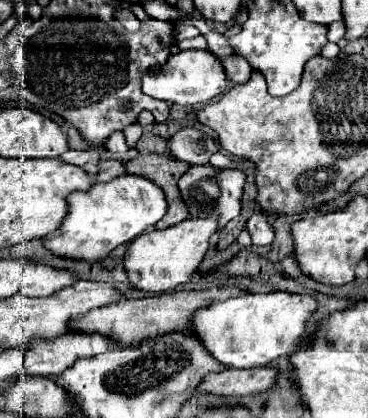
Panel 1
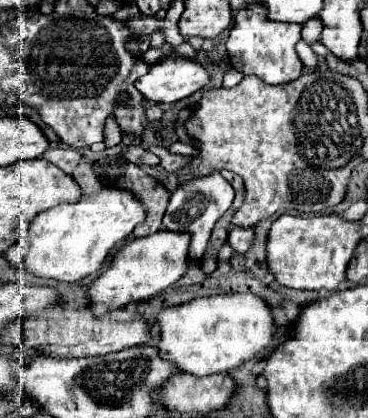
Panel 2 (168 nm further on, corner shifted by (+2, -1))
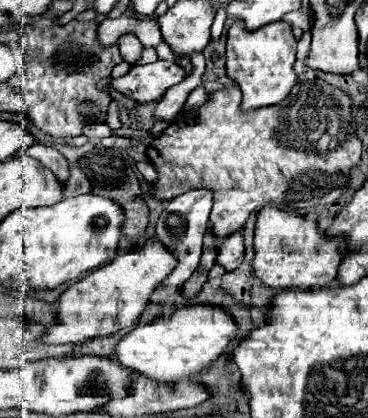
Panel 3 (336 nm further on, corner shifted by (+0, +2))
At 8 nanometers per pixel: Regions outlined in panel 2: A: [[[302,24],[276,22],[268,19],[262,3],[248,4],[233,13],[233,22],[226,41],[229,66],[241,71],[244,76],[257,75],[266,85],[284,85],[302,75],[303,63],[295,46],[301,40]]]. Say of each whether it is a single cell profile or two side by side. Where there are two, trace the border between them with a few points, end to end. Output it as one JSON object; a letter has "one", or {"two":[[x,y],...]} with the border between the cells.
{"A":"one"}

